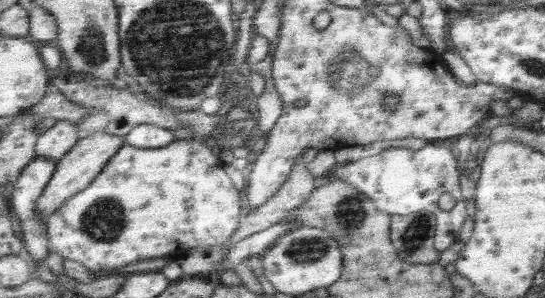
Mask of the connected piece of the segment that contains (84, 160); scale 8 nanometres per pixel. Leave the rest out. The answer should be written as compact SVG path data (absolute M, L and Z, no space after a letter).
M97 131L84 139L79 139L70 148L70 151L67 151L64 157L57 161L56 171L38 200L38 209L36 209L35 214L40 219L53 215L70 197L86 189L87 185L90 185L90 182L100 175L102 168L116 155L118 148L121 148L124 144L126 144L125 137L104 133L103 131Z

